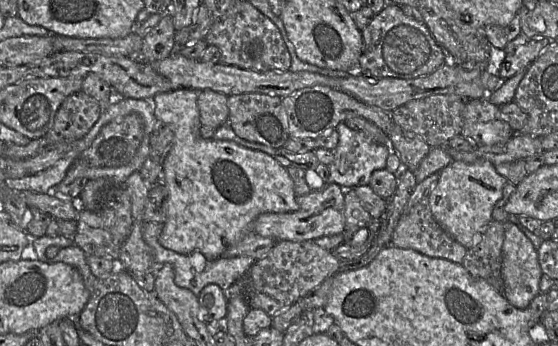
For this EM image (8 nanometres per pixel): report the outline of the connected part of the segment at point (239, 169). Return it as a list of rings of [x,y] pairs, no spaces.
[[[179,88],[158,93],[152,99],[153,113],[162,125],[173,133],[172,147],[163,167],[163,183],[167,187],[167,216],[159,242],[180,254],[200,253],[209,261],[223,256],[225,251],[252,231],[255,219],[264,213],[287,213],[299,210],[294,183],[287,169],[275,158],[261,151],[242,147],[228,140],[204,139],[200,135],[198,91]]]

